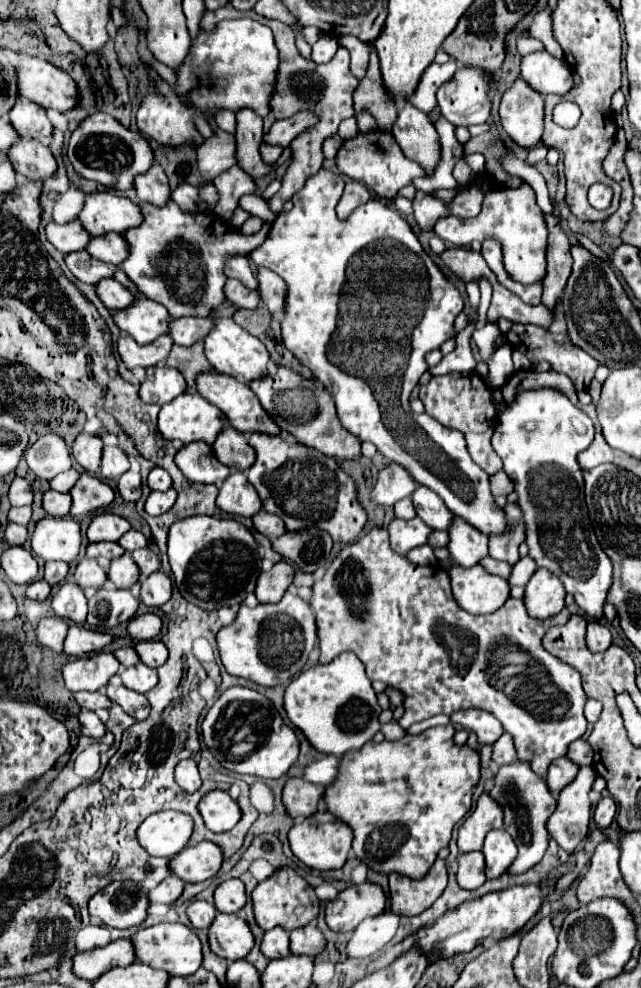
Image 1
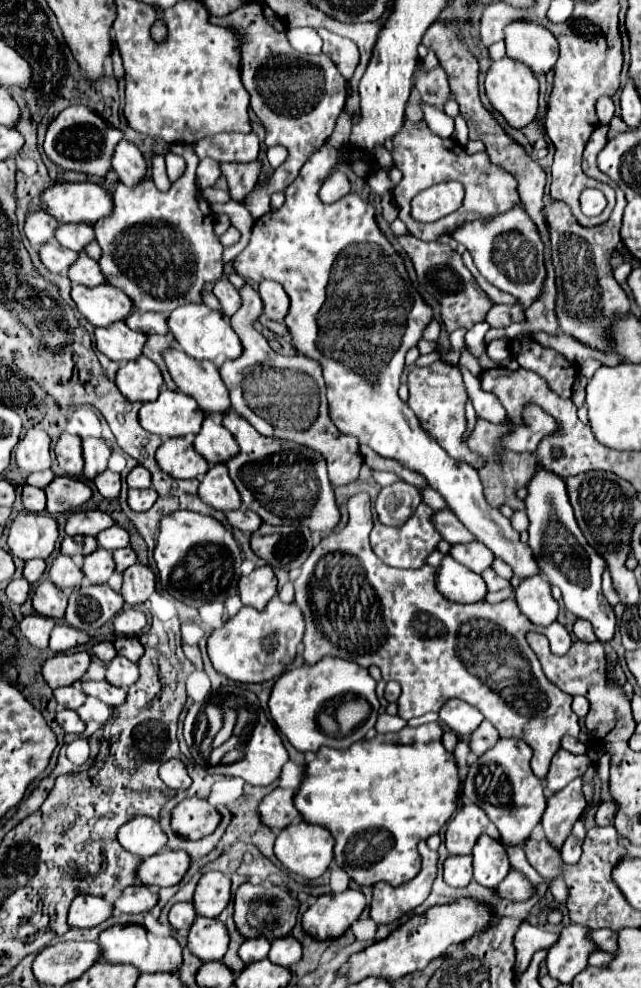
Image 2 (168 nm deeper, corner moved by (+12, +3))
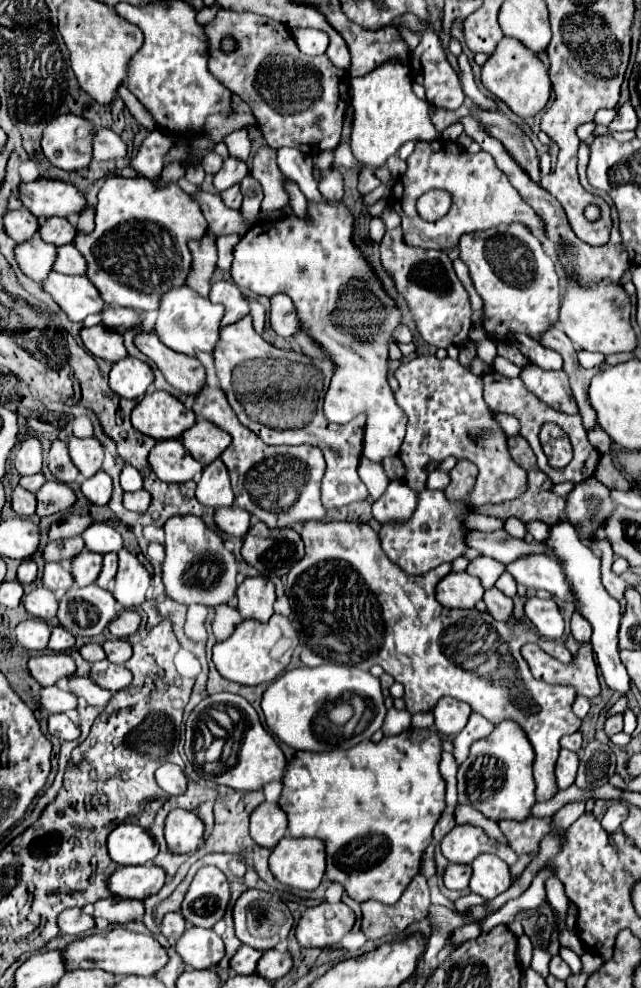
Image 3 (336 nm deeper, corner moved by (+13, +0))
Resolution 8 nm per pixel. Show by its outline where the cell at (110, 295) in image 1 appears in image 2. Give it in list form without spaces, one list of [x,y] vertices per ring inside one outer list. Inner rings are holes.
[[[86,251],[78,253],[78,259],[72,263],[72,267],[68,267],[66,271],[68,279],[74,283],[82,283],[86,287],[96,287],[100,283],[104,283],[104,275],[98,267],[98,263],[86,255]]]

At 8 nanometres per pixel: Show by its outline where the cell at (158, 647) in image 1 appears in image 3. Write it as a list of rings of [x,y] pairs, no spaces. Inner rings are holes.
[[[109,640],[109,642],[103,644],[103,648],[105,648],[105,654],[107,654],[107,660],[111,660],[115,664],[127,662],[133,656],[131,644],[127,640]]]

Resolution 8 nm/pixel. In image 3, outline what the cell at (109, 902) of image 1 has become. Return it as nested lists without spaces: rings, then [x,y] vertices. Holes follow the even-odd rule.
[[[69,908],[69,910],[63,910],[59,914],[57,924],[59,924],[63,934],[81,936],[95,926],[95,918],[87,912],[83,912],[83,908]]]

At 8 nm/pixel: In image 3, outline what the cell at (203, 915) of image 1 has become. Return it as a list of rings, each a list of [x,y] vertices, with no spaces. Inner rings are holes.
[[[169,912],[165,918],[163,918],[163,924],[161,924],[161,932],[165,938],[181,938],[181,934],[185,932],[185,918],[179,914],[179,912]]]

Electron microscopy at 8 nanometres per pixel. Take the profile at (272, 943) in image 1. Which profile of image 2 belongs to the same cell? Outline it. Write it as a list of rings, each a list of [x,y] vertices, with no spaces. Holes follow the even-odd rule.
[[[254,937],[242,943],[242,947],[238,949],[238,955],[244,961],[244,965],[250,965],[250,963],[266,959],[268,951],[270,951],[270,941],[266,937]]]

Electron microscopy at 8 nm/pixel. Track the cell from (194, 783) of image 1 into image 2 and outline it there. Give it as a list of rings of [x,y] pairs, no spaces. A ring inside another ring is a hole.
[[[170,759],[160,767],[160,779],[166,783],[166,787],[178,791],[178,789],[188,789],[192,779],[186,773],[186,767],[180,759]]]

